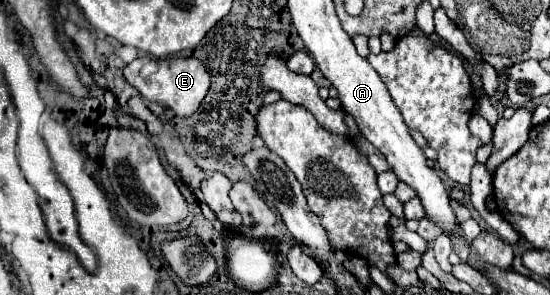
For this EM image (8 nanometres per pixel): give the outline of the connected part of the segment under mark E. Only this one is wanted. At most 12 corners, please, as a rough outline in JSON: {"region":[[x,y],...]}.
{"region":[[139,56],[125,80],[177,116],[209,90],[195,58]]}

